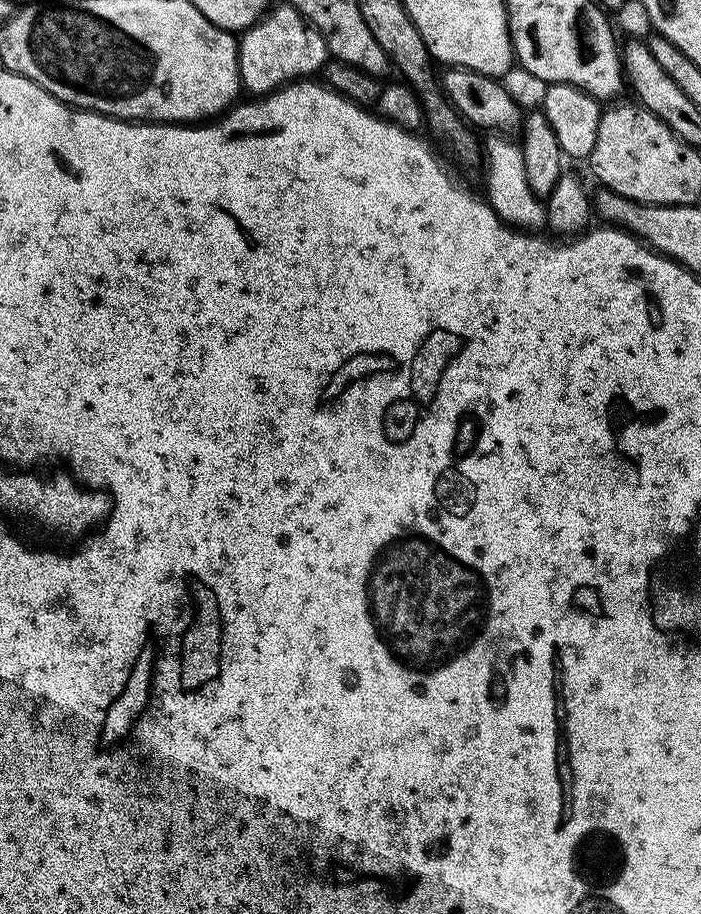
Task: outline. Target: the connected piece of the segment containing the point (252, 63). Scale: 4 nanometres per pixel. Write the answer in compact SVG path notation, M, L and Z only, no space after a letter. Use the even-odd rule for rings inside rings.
M291 3L279 4L269 8L257 24L251 24L238 36L240 82L243 91L252 92L248 94L256 98L269 96L289 82L319 73L330 59L326 42L322 42L322 34L318 34L315 26L298 14Z

